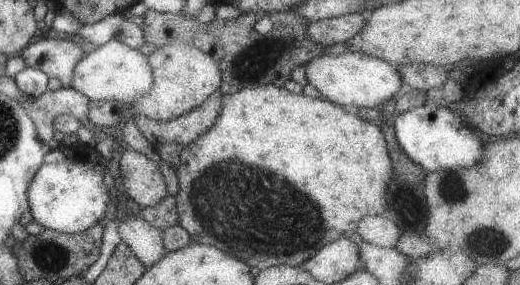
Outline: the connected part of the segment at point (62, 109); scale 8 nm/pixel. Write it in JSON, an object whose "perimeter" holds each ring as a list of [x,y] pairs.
{"perimeter":[[[60,87],[54,91],[42,92],[36,99],[26,98],[18,103],[34,122],[40,140],[52,149],[60,145],[52,138],[52,122],[57,115],[75,117],[82,126],[94,130],[94,125],[87,118],[88,102],[89,99],[75,89]]]}

